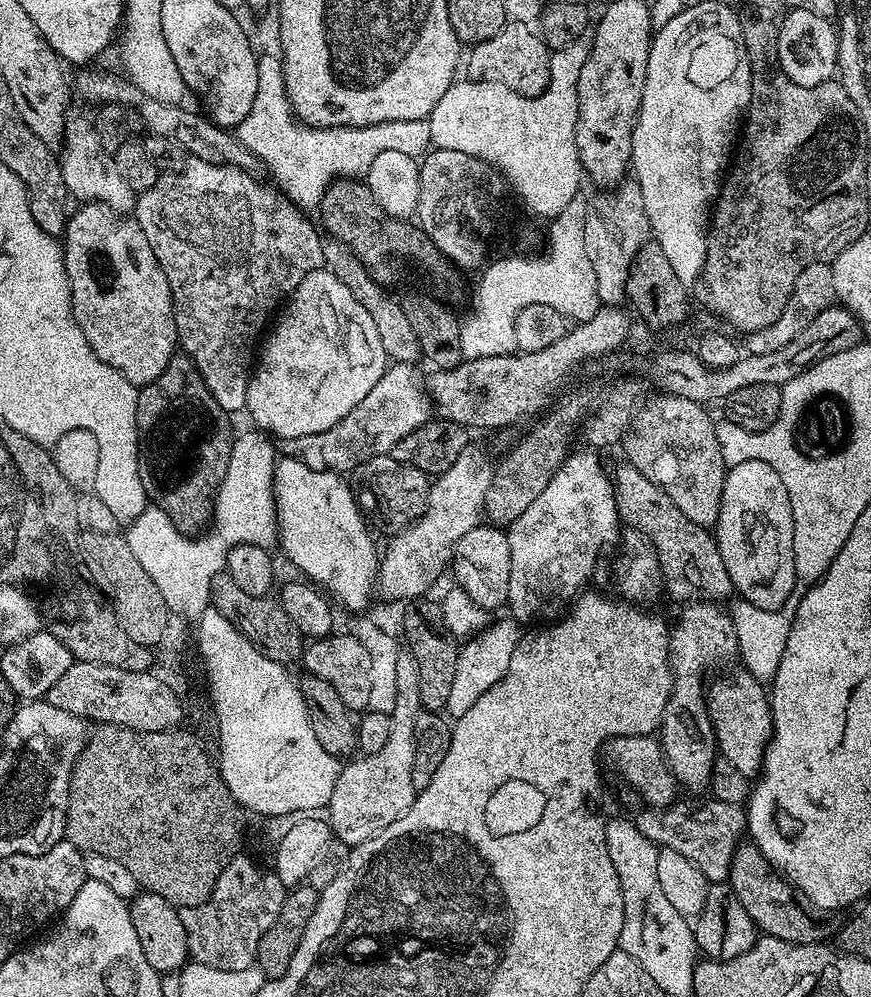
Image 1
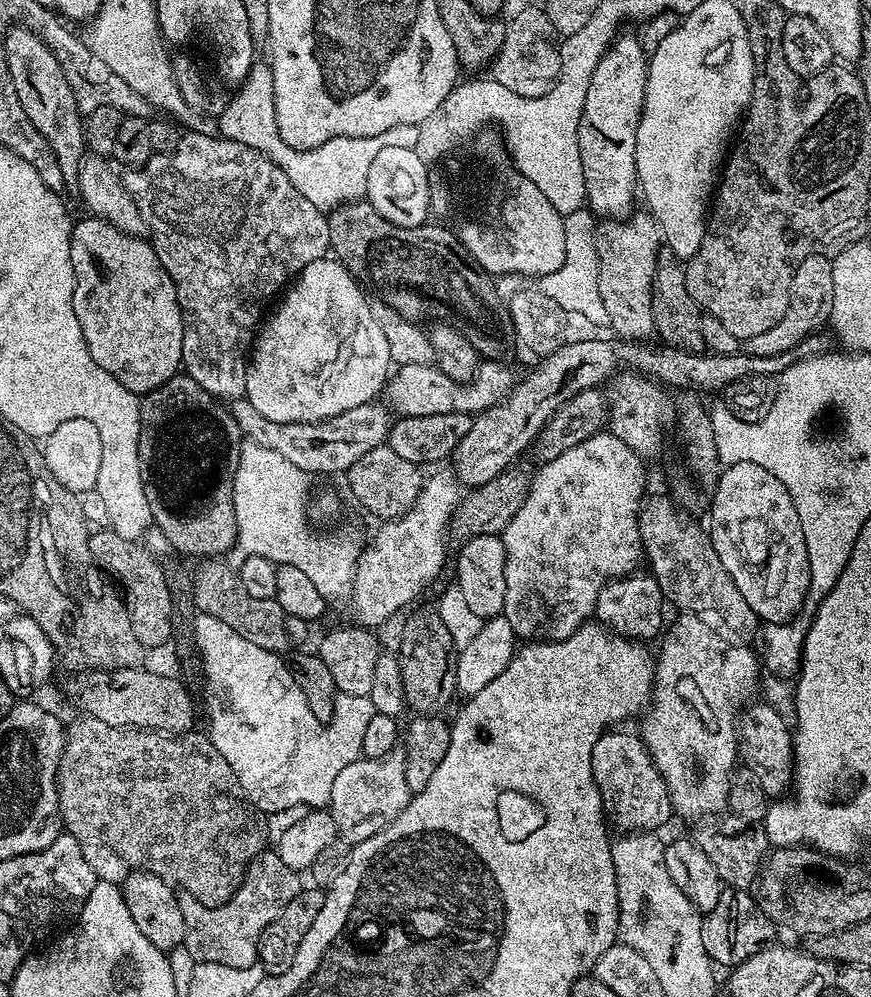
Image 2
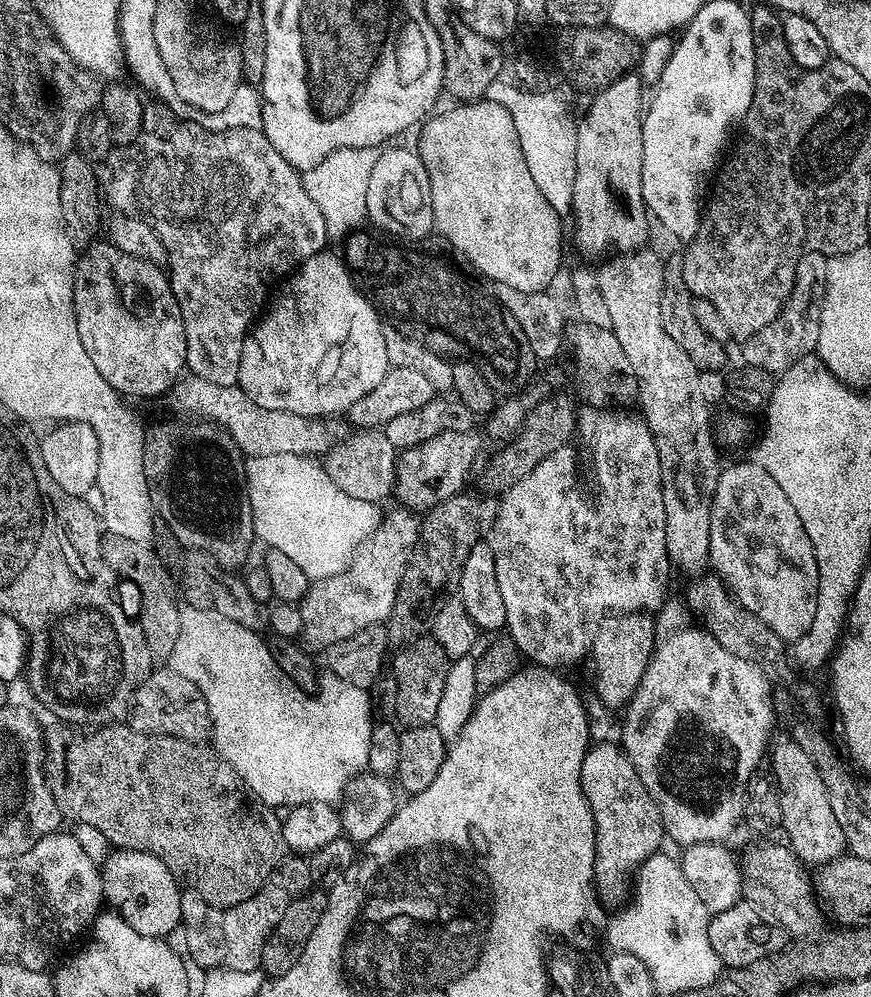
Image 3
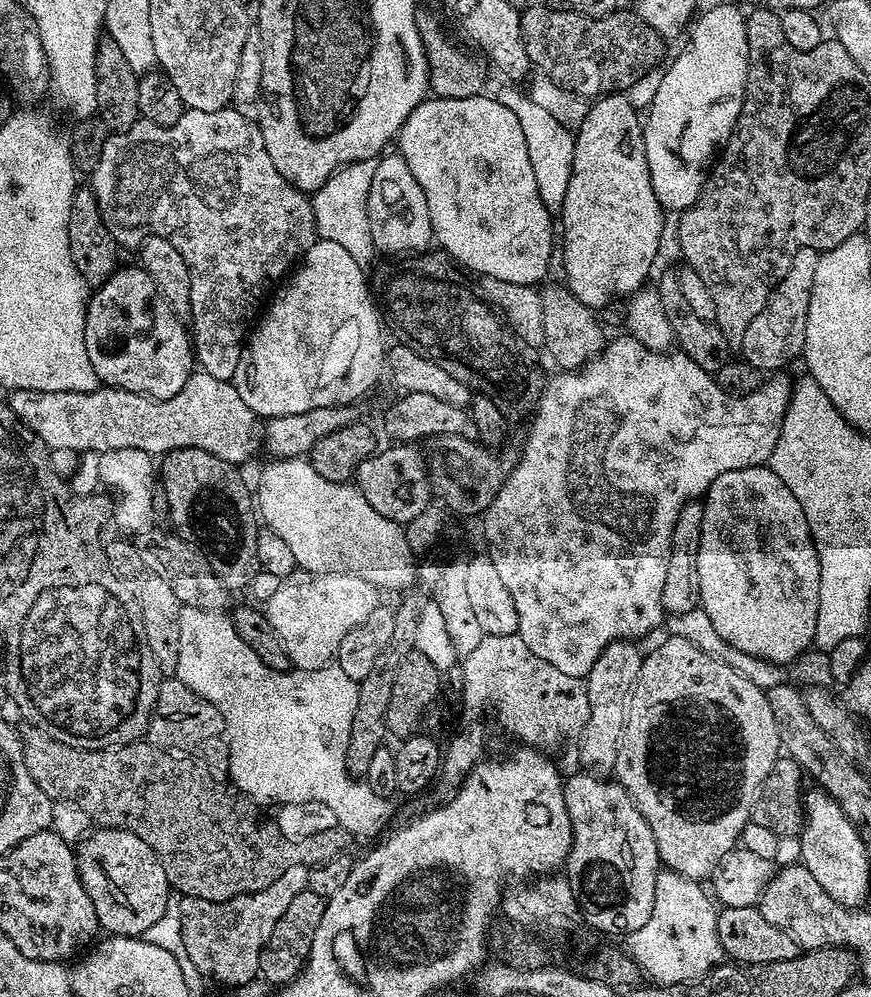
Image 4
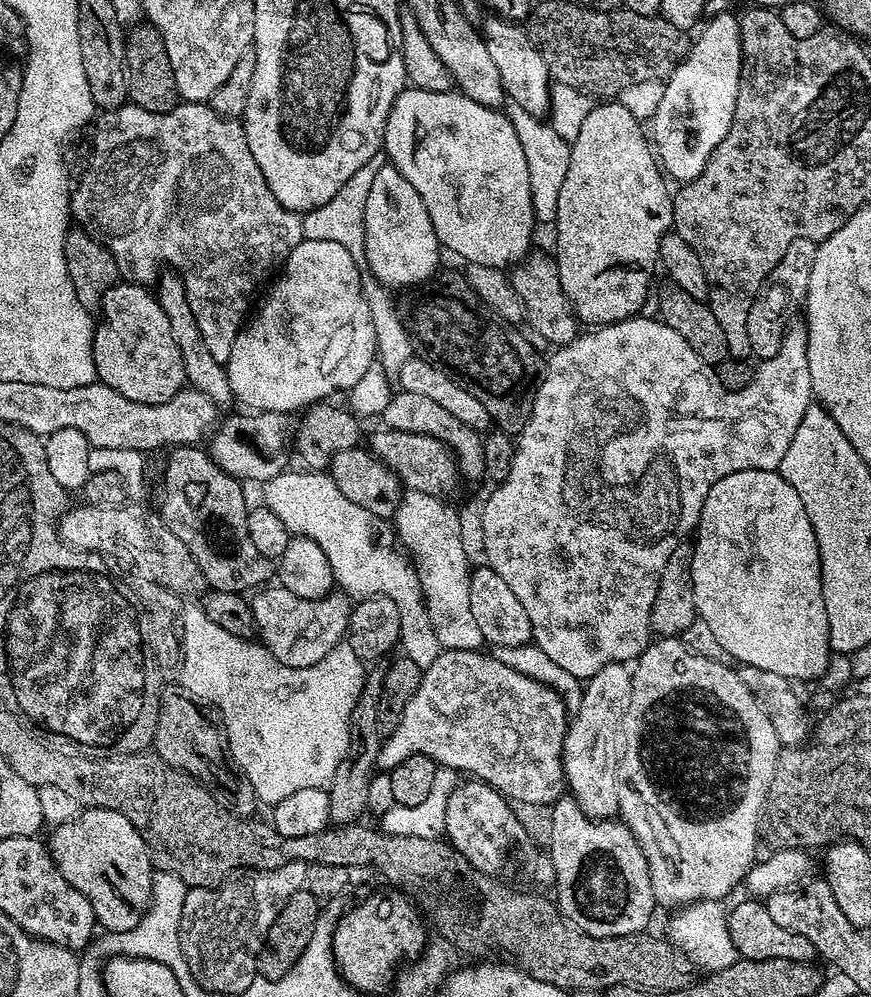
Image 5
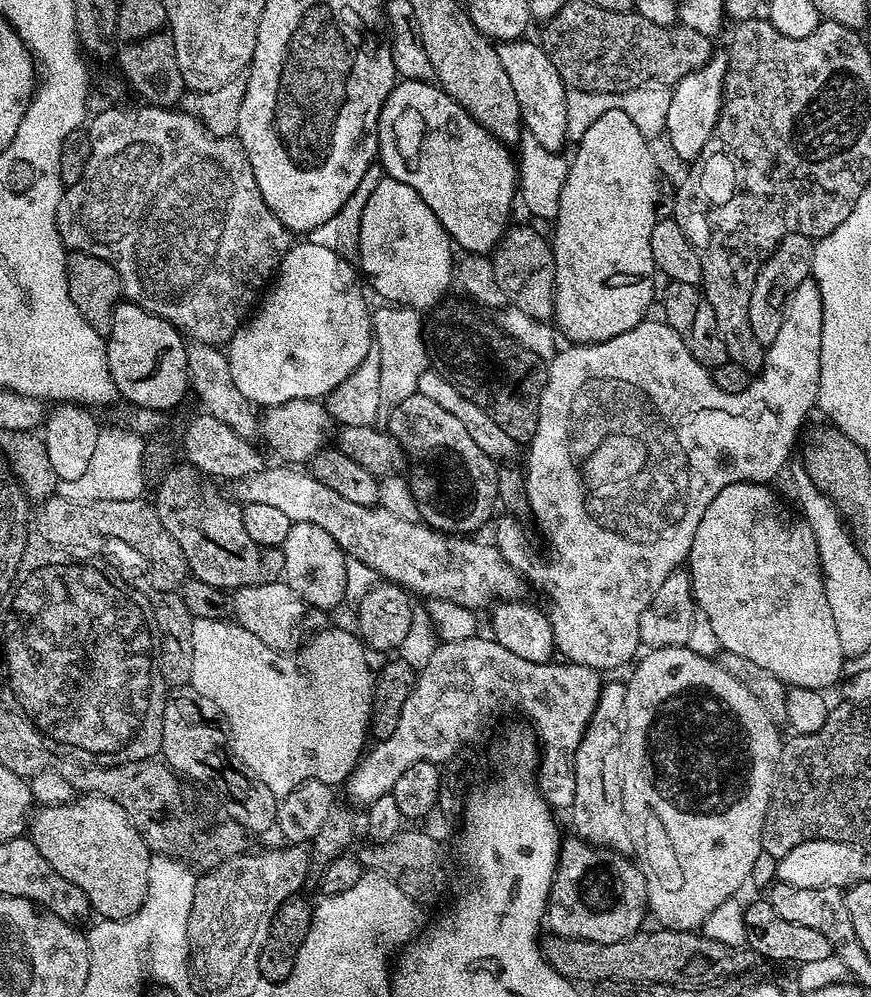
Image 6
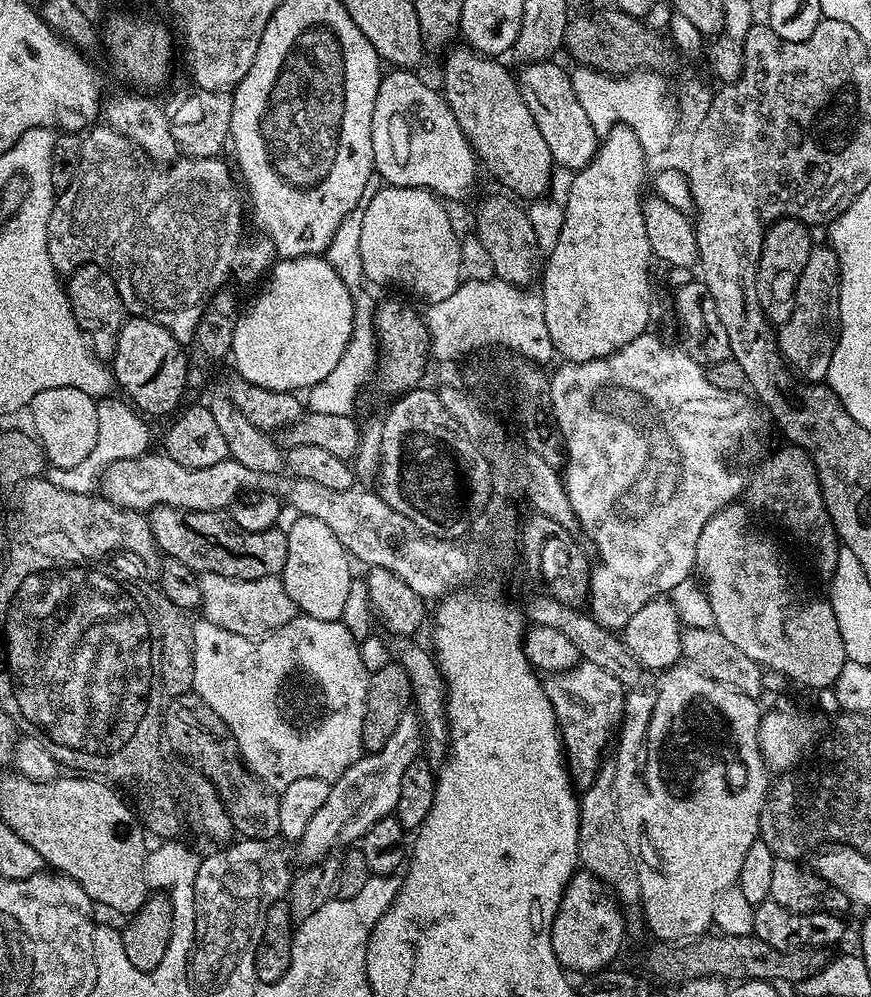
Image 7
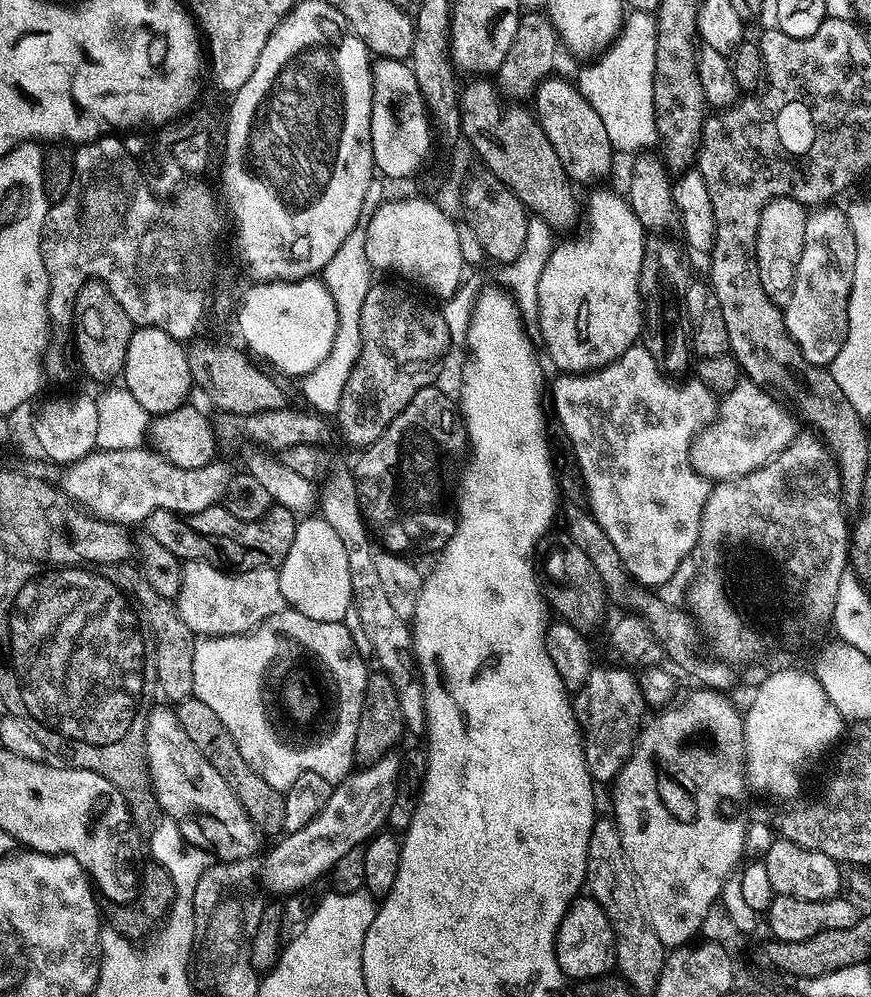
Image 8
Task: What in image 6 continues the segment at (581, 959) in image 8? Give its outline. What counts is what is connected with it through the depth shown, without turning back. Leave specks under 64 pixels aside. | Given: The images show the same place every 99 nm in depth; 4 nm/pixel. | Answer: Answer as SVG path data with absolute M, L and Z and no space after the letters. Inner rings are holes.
M579 838L565 839L560 845L560 857L556 863L556 876L552 880L552 889L548 895L548 911L546 913L546 926L553 936L564 936L566 939L582 939L599 944L609 944L610 942L622 942L622 938L630 938L638 931L641 931L644 916L649 915L648 891L646 890L646 878L642 874L639 863L633 862L623 852L613 852L610 848L597 848L595 844L588 844Z

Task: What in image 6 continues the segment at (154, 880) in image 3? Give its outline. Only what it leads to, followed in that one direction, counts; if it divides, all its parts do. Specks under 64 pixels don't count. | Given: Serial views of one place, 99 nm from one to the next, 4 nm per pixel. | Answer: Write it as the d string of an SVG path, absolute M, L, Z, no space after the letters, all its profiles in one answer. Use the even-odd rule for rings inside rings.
M80 794L69 804L41 807L39 811L30 820L32 845L62 878L74 882L78 890L85 892L90 888L90 880L104 880L104 876L147 876L150 871L148 847L118 802Z

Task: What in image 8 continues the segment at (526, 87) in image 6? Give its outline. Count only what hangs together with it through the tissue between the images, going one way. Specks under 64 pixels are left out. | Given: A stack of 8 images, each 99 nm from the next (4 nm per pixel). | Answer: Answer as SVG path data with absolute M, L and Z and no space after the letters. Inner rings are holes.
M546 79L536 87L534 115L546 138L550 138L550 146L554 146L554 154L558 154L558 162L562 162L569 180L577 185L592 184L612 168L613 133L573 81L571 84L568 80L556 79Z

